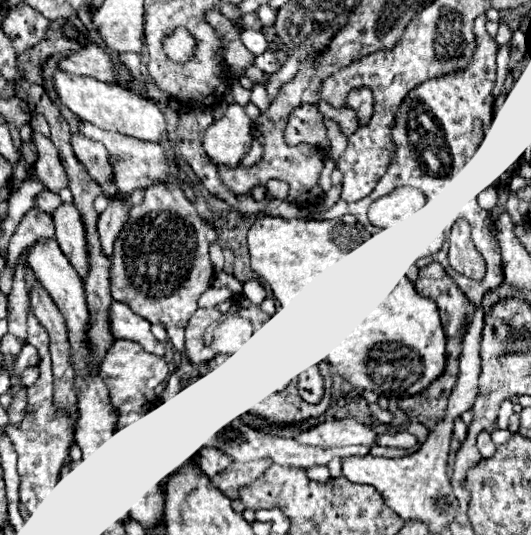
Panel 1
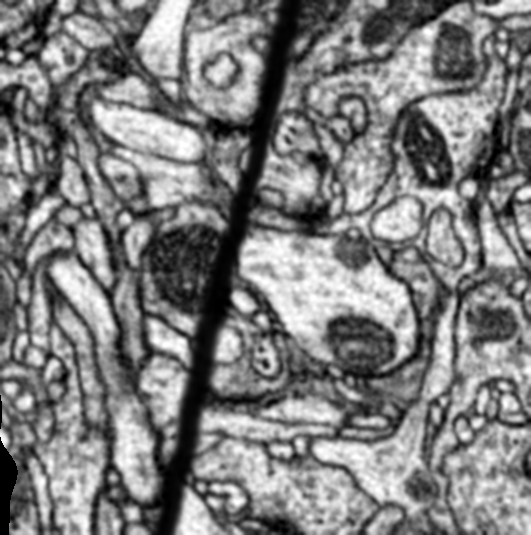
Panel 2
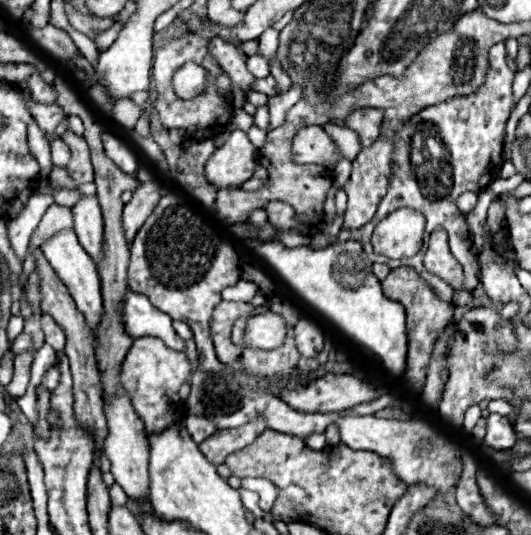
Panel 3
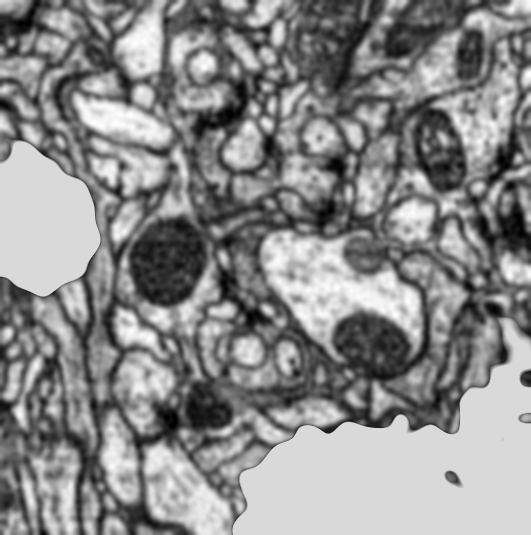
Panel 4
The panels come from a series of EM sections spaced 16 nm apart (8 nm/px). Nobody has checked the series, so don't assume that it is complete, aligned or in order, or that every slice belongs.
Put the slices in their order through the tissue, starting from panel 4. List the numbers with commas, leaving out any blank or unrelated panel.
4, 3, 1, 2

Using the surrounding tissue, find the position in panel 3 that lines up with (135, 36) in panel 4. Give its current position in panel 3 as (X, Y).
(120, 52)

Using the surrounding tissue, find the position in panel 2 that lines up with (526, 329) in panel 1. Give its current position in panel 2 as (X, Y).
(503, 313)

